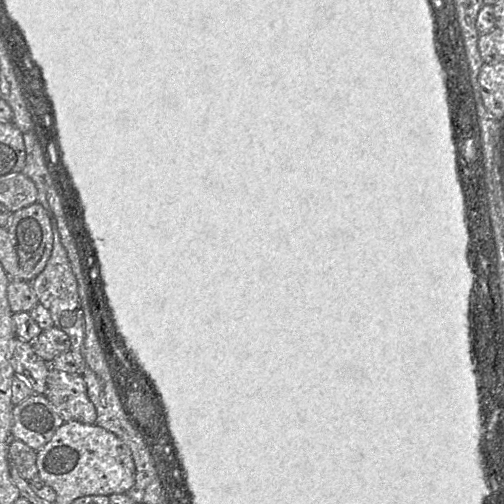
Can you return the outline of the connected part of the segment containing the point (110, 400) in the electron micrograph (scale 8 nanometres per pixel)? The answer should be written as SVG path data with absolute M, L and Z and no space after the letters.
M32 132L23 134L26 160L21 173L30 178L37 188L36 202L50 214L53 233L53 248L44 269L31 281L31 288L38 303L51 315L53 326L65 332L70 340L70 352L79 365L89 400L96 409L95 424L114 433L130 449L135 464L135 483L126 492L135 503L142 502L149 484L156 479L154 460L139 432L123 410L120 398L112 383L103 351L96 338L87 304L87 287L83 279L73 240L66 227L59 198L44 165L40 147Z

